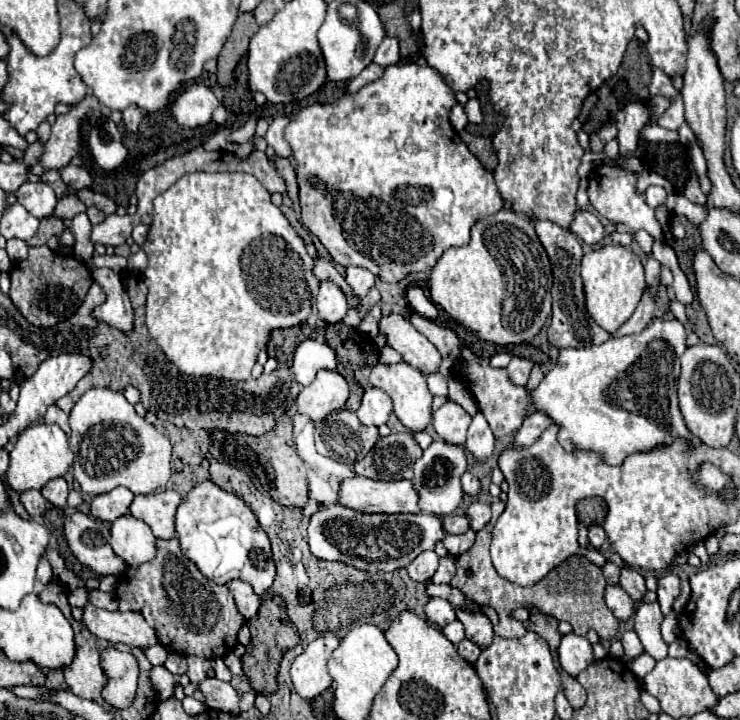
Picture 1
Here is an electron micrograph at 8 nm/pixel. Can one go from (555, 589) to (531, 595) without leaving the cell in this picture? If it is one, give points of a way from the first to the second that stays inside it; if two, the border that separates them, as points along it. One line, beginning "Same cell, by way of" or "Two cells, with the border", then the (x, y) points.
Same cell, by way of (543, 589)

